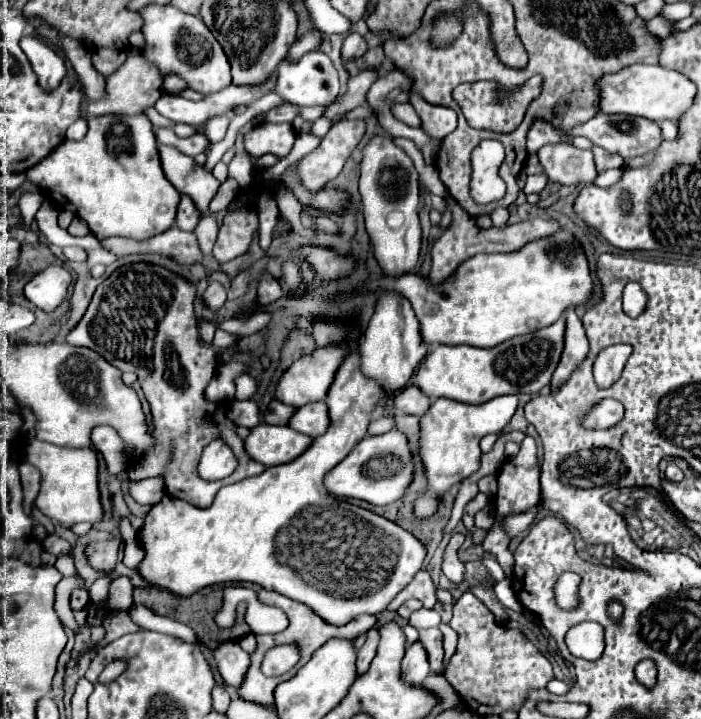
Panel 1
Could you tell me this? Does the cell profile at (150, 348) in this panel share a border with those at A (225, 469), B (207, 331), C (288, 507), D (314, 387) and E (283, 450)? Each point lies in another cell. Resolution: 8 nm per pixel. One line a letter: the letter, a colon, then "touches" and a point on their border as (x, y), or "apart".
A: touches (201, 454)
B: touches (200, 335)
C: touches (215, 494)
D: apart
E: touches (250, 457)

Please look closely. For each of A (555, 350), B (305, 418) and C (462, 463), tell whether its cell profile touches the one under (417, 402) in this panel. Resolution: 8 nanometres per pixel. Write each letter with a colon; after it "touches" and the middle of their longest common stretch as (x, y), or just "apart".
A: touches (423, 392)
B: apart
C: touches (427, 409)

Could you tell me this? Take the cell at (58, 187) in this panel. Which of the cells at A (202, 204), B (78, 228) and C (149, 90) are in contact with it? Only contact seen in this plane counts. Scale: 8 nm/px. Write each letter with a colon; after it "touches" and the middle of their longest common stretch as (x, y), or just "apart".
A: touches (164, 173)
B: touches (84, 221)
C: touches (114, 113)

